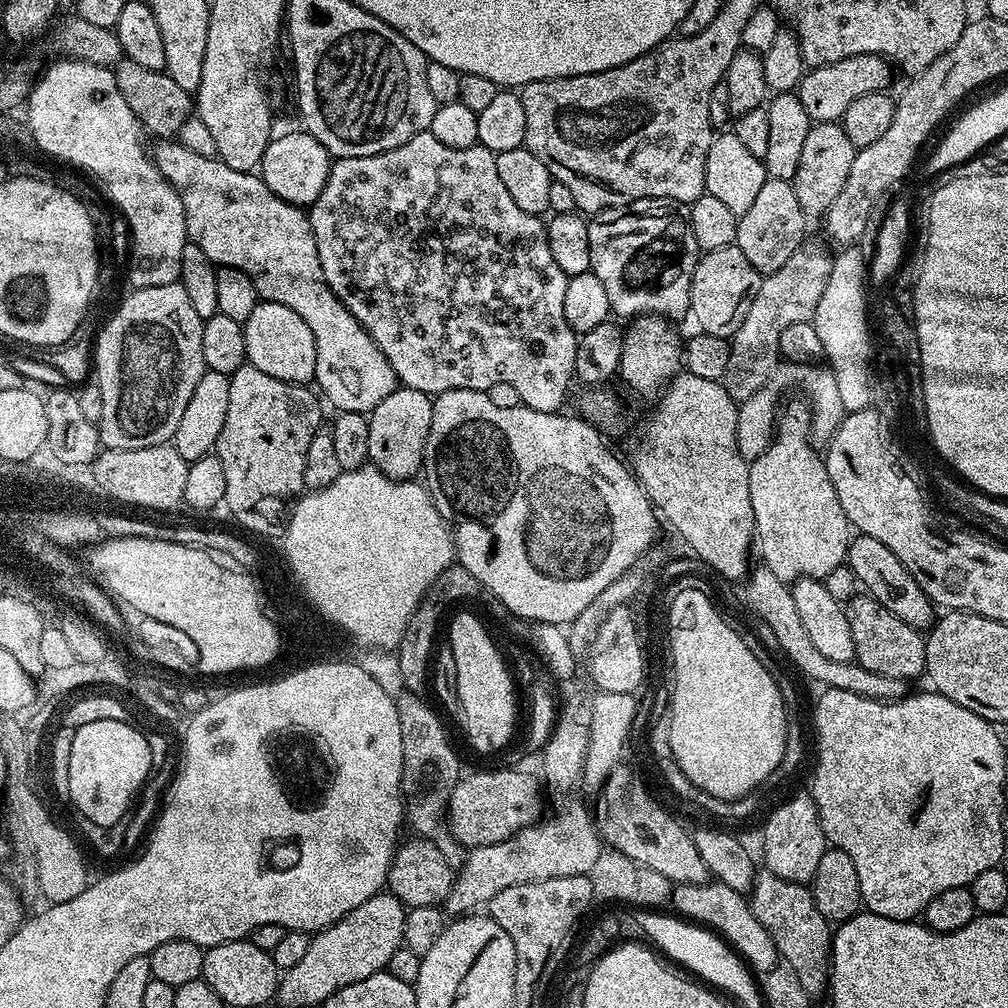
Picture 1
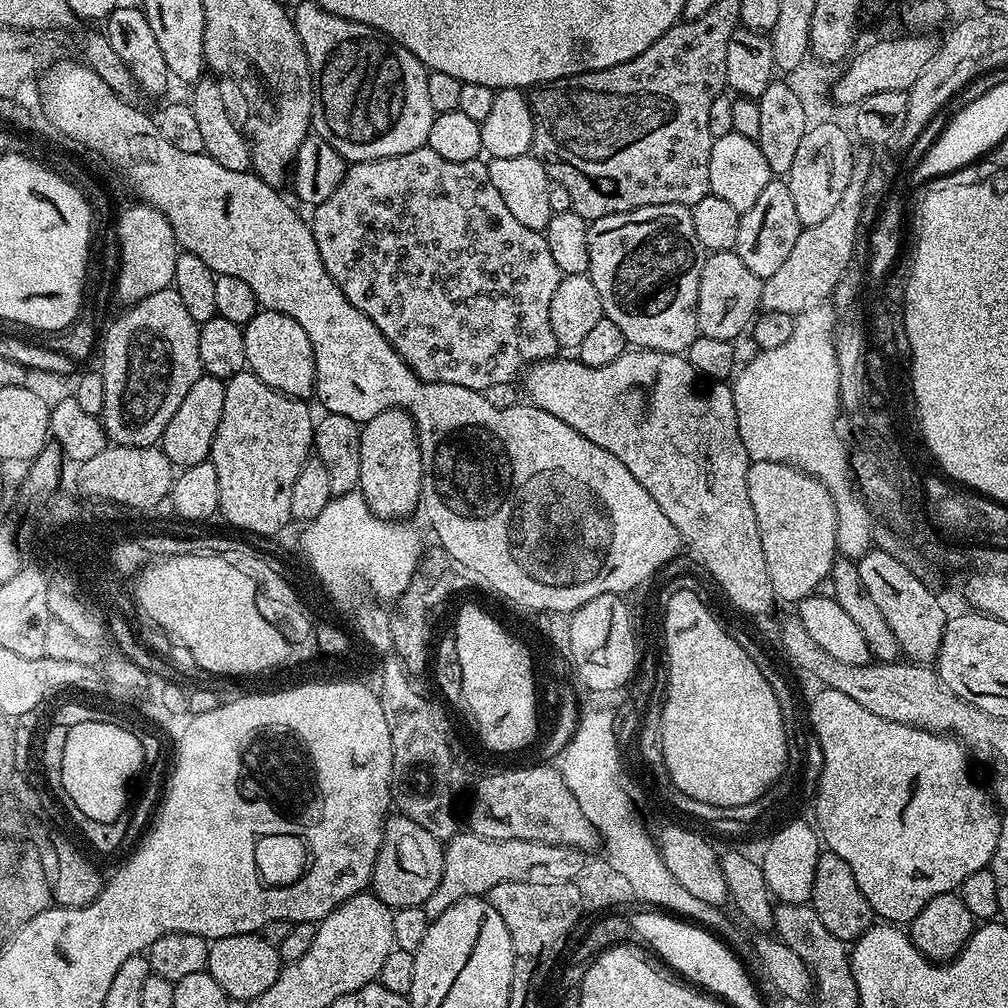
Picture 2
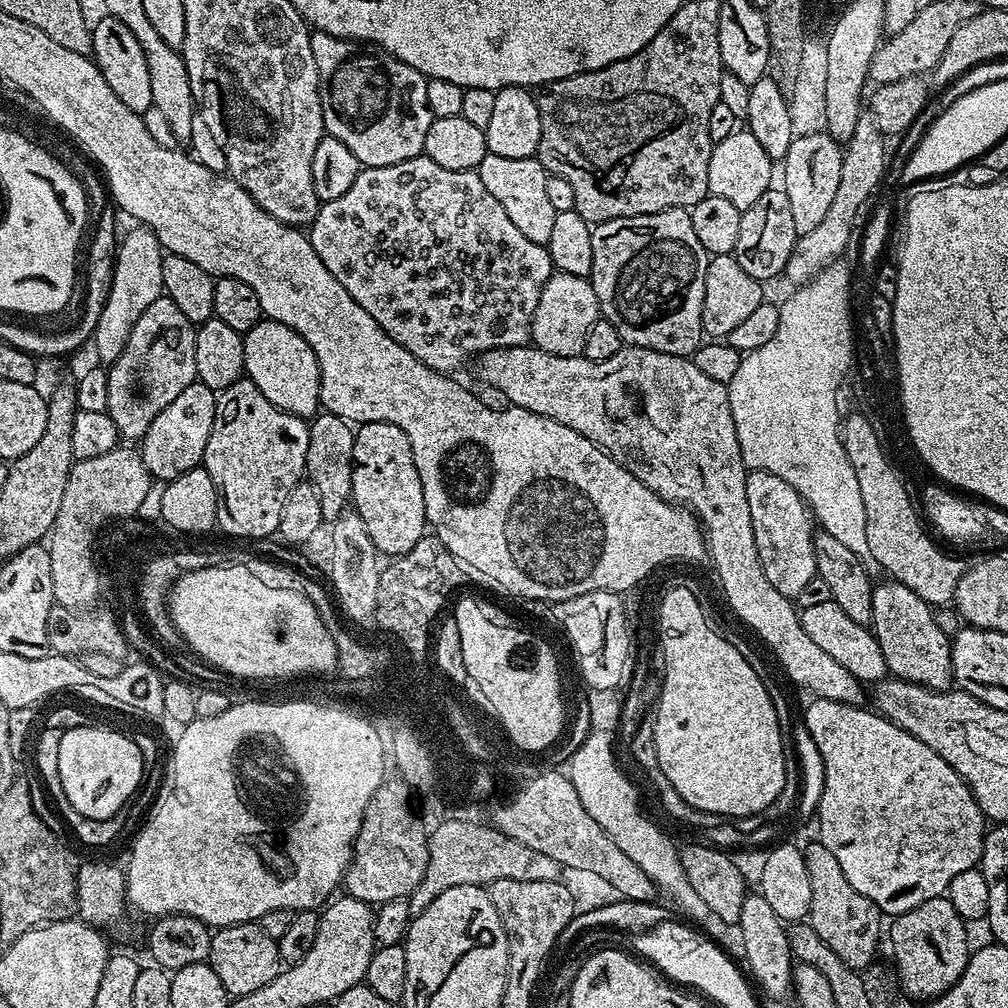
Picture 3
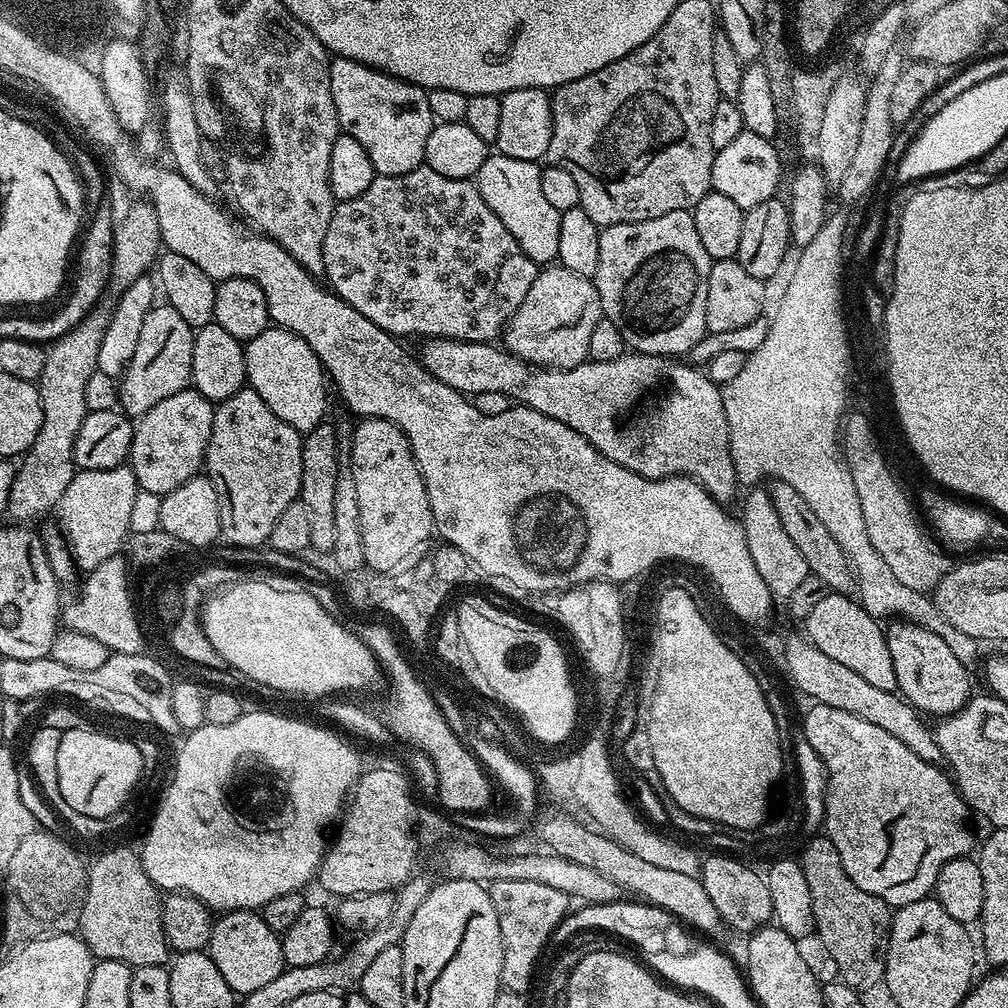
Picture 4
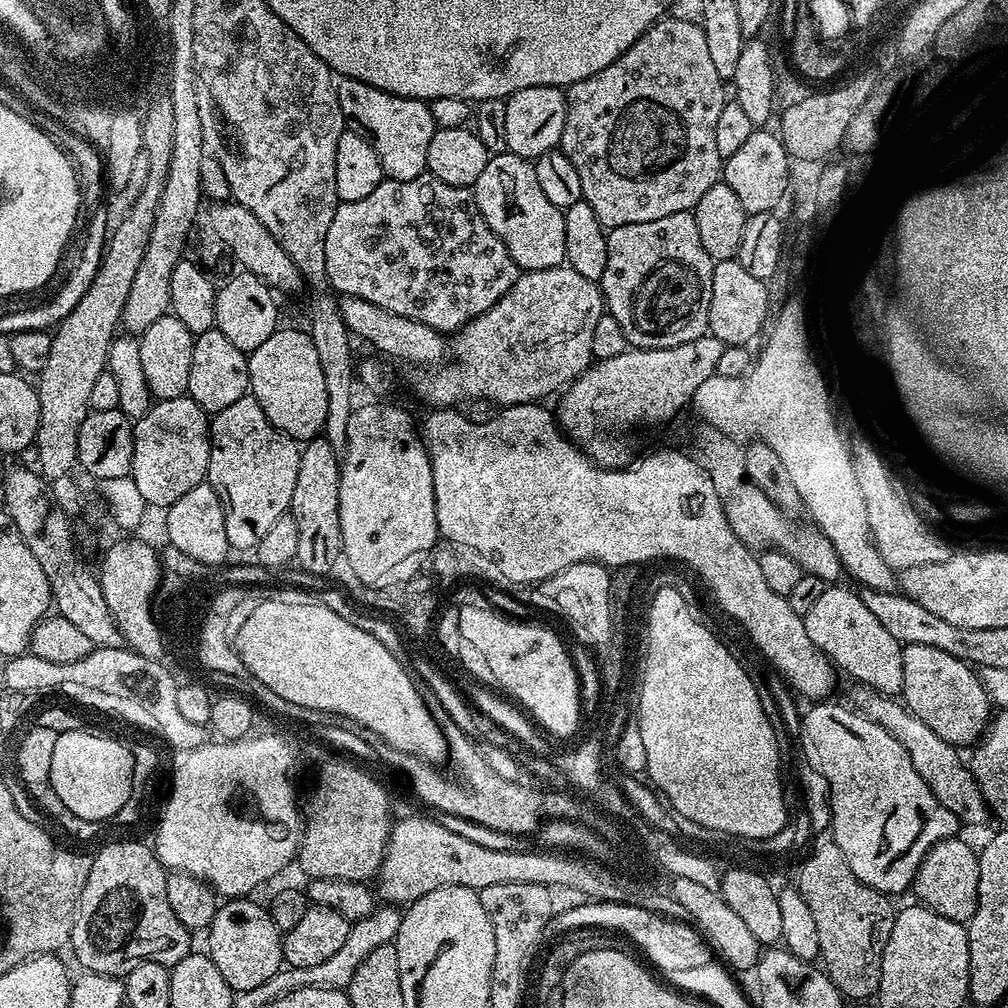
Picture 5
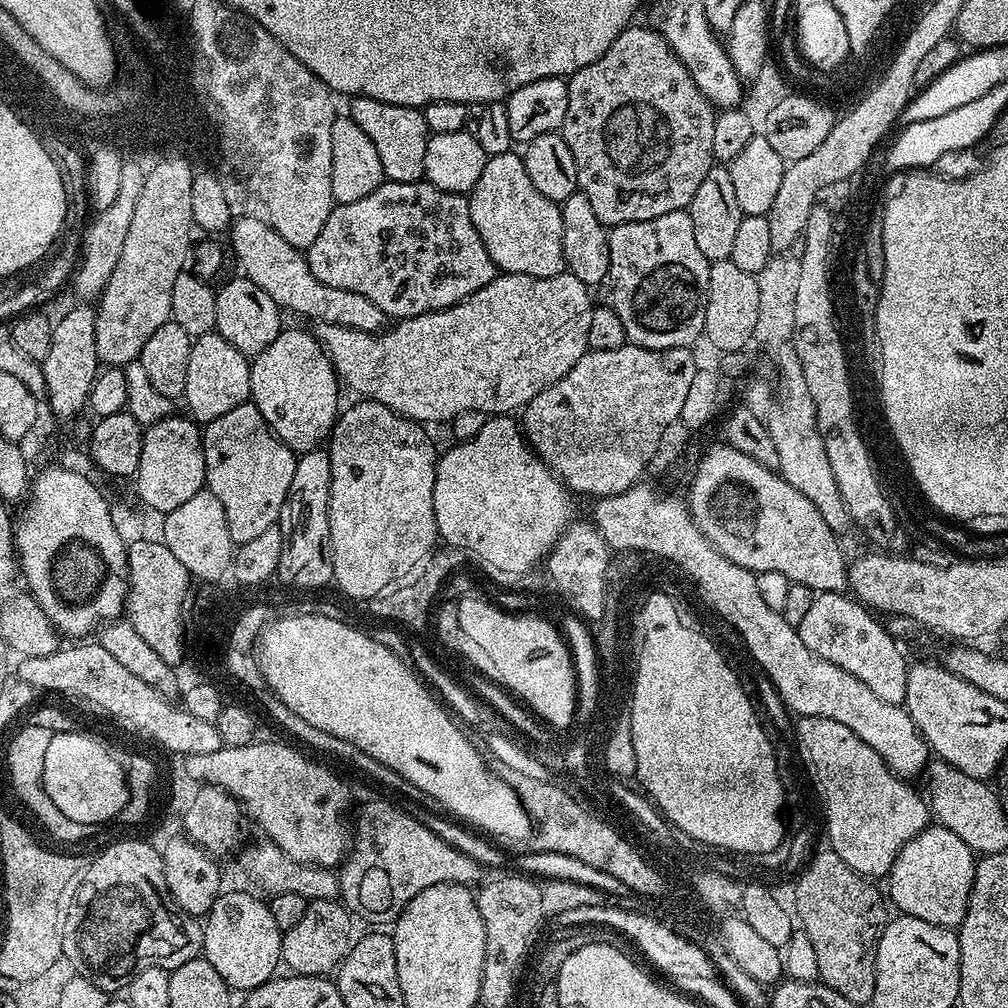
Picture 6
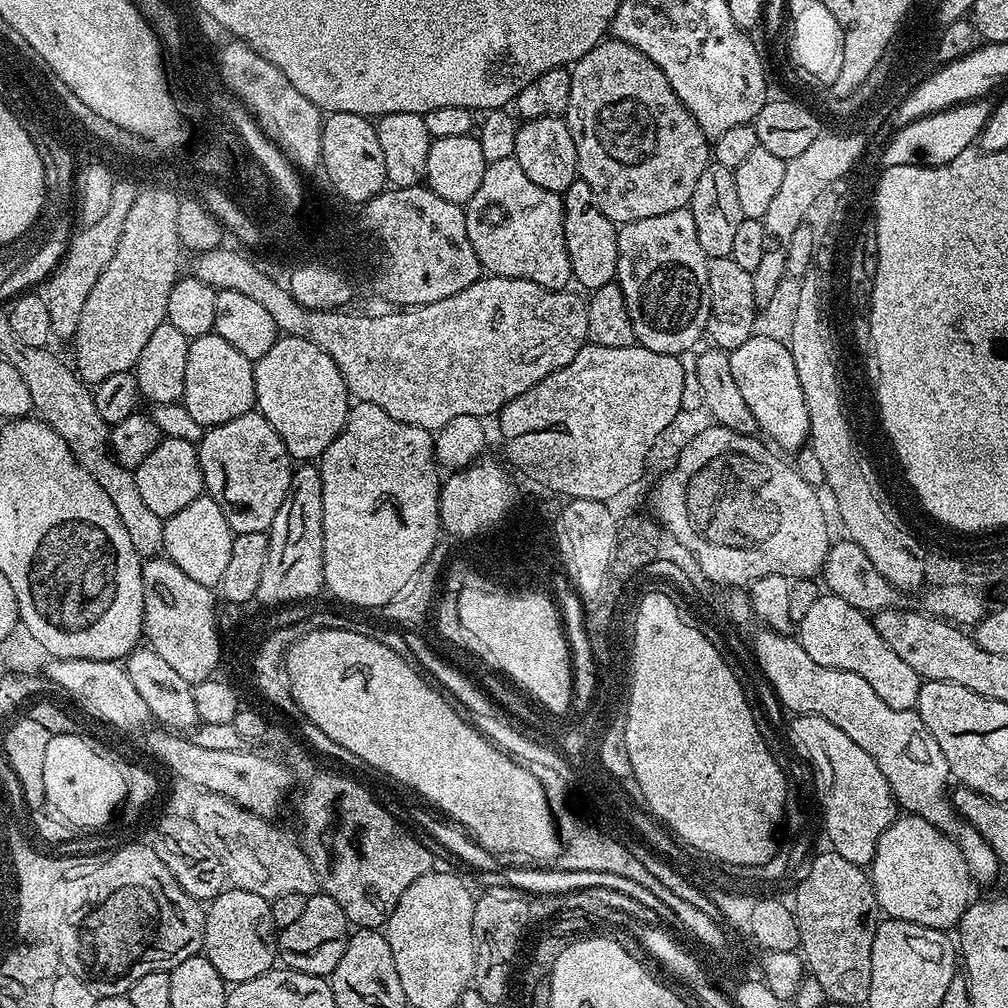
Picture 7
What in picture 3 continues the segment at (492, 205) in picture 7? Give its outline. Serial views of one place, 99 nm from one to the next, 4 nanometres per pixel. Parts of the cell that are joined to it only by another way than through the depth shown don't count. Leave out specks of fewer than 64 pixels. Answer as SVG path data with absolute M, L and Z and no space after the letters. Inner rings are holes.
M489 152L482 158L478 169L486 190L494 194L494 199L502 202L502 210L506 210L510 222L530 238L530 242L547 245L550 230L554 226L556 211L546 195L546 182L550 173L540 165L536 158L502 158Z

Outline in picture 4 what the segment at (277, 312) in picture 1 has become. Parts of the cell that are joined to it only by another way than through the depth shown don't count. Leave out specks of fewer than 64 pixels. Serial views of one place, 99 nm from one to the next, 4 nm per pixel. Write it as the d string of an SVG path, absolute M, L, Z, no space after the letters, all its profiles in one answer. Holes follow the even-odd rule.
M270 326L258 334L258 338L244 344L244 361L246 362L246 384L252 388L286 426L306 434L319 424L325 423L324 411L328 408L328 388L324 365L310 350L298 334L285 328ZM325 384L325 385L324 385ZM328 387L328 388L327 388Z

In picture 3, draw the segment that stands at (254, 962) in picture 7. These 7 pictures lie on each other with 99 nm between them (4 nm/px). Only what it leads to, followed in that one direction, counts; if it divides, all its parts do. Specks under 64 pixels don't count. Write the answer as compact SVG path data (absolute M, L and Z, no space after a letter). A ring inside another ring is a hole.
M256 922L215 929L206 963L212 967L214 974L218 974L218 978L222 978L222 986L226 986L232 998L259 990L282 971L278 941L270 938L270 934L266 934L266 930L262 930Z

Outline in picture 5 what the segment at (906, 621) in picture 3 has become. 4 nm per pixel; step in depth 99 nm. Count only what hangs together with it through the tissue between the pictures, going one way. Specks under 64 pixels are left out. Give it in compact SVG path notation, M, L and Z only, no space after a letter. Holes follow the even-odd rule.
M903 645L902 682L902 700L908 711L922 718L938 738L957 746L972 746L985 735L994 709L976 680L976 672L963 660L932 646Z

